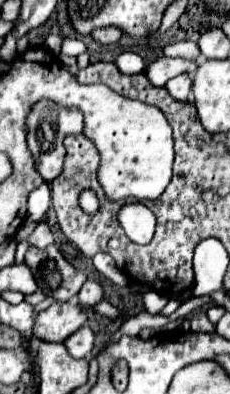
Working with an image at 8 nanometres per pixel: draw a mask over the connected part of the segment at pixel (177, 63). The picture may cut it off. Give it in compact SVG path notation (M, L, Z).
M161 57L155 63L151 63L145 71L151 79L153 85L163 87L167 83L167 79L177 77L181 73L193 73L199 67L197 61L189 61L189 59L171 59L171 57Z

